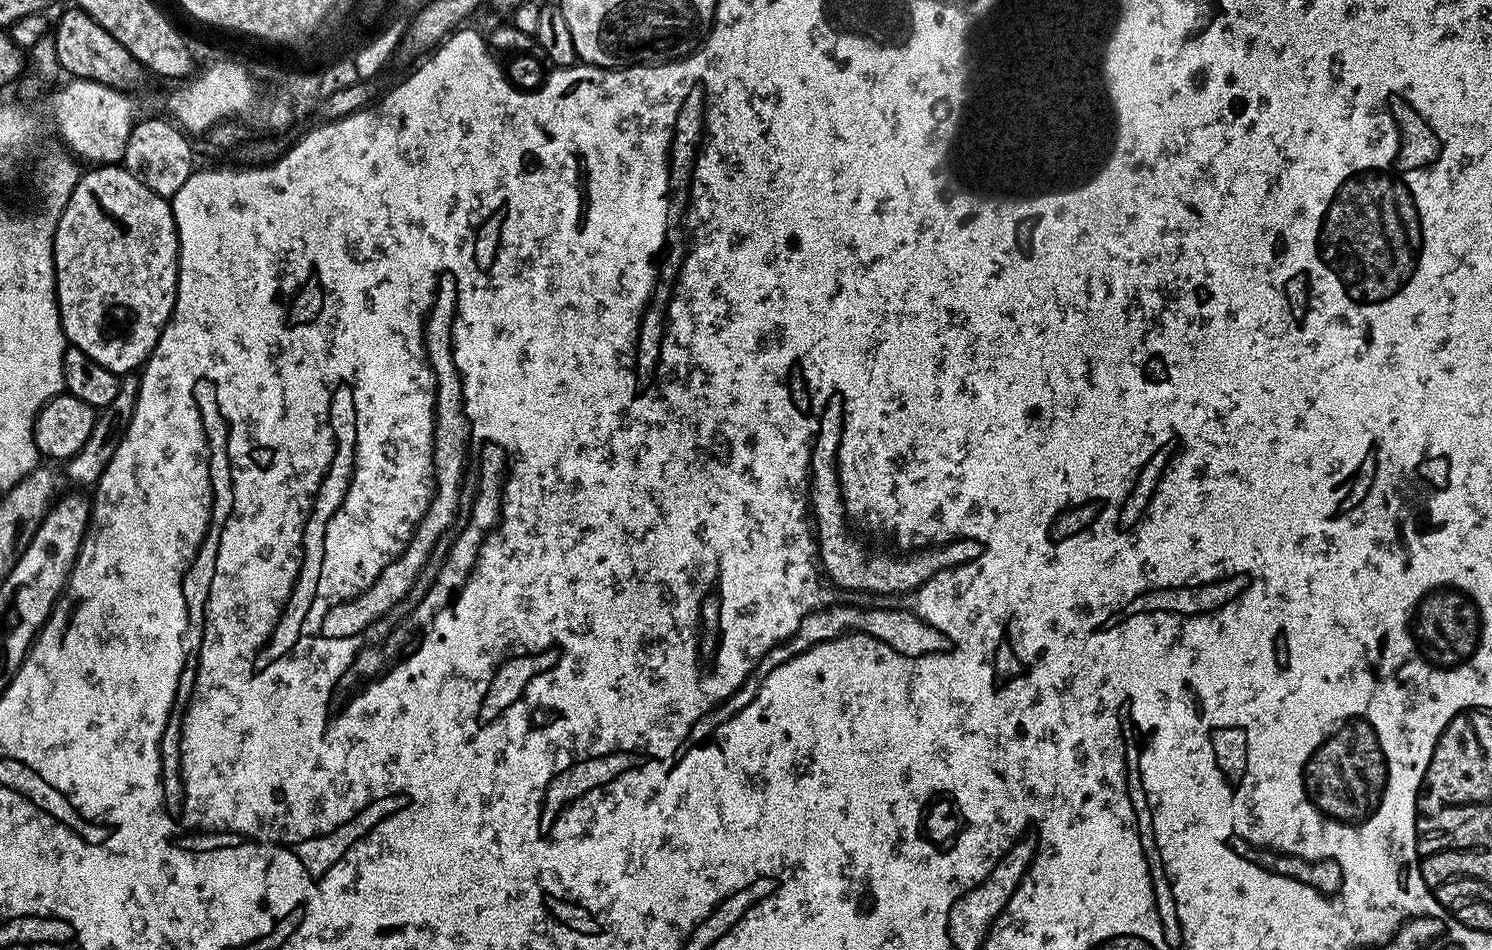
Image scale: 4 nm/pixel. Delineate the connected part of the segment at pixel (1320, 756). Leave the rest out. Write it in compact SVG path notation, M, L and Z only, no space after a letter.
M1364 712L1340 716L1340 720L1320 736L1320 744L1312 744L1312 752L1308 752L1304 764L1300 764L1300 788L1304 788L1304 800L1312 804L1312 812L1316 812L1320 820L1340 824L1340 828L1364 828L1364 824L1372 824L1372 820L1380 816L1384 800L1388 800L1388 784L1392 784L1392 764L1388 764L1388 752L1384 752L1384 740L1380 740L1376 724L1372 724Z

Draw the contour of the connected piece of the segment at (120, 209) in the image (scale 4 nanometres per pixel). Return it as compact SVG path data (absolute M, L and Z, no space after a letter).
M105 164L89 168L92 169L89 172L87 169L81 175L80 181L74 186L74 190L60 215L60 221L56 227L56 237L52 240L52 257L54 258L54 270L56 271L56 301L60 311L64 339L71 347L90 354L90 358L94 358L94 362L106 366L106 370L117 374L136 372L154 350L162 330L168 325L168 320L172 316L172 307L176 301L180 239L176 236L176 223L172 217L172 205L167 199L155 193L154 190L148 189L123 166Z

